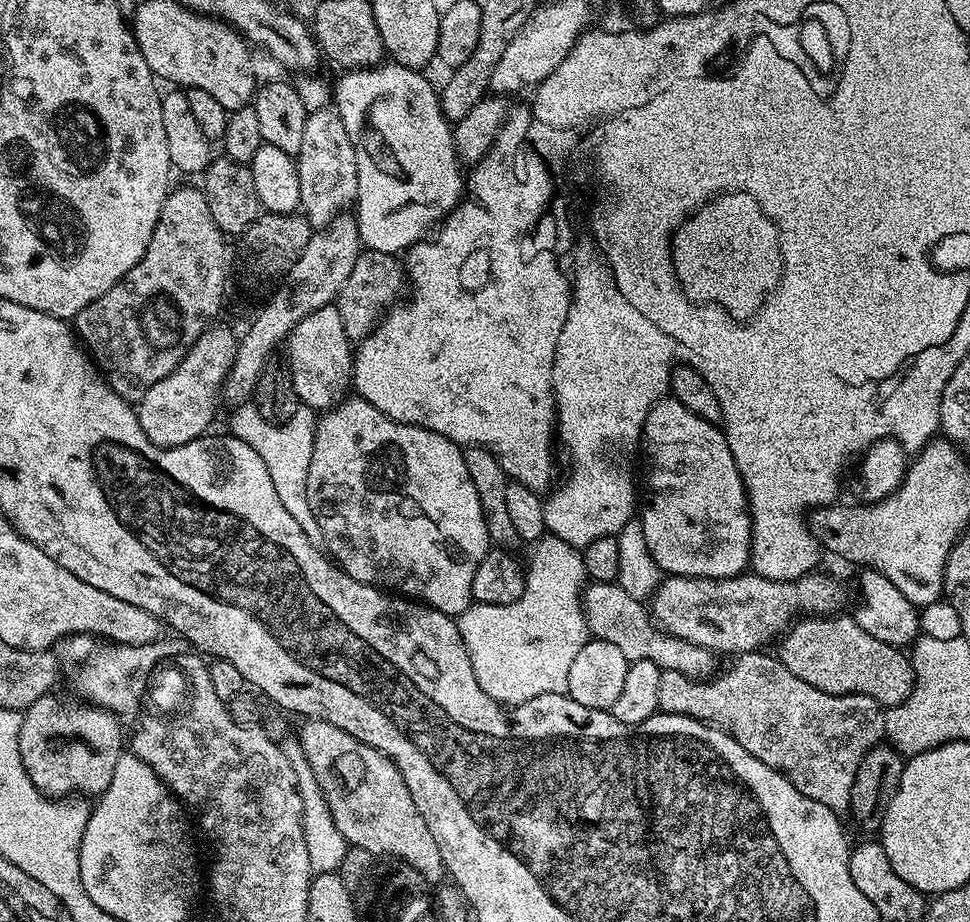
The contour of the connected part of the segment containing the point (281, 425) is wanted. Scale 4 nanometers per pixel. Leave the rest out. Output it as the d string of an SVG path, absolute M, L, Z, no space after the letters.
M252 402L241 403L235 410L237 412L232 416L231 435L246 442L246 446L258 450L258 458L262 458L262 462L266 462L266 470L270 470L270 482L274 482L274 490L282 506L286 506L288 513L294 514L294 522L302 526L302 534L306 534L312 544L323 545L318 518L314 518L314 510L310 510L310 502L306 498L306 478L310 470L310 458L314 454L317 409L301 406L294 410L289 420L283 422L269 420Z

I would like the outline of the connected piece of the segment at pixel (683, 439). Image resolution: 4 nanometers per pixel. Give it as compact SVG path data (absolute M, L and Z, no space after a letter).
M671 398L659 400L646 414L644 434L642 437L642 452L648 455L648 464L652 469L648 472L648 488L652 493L648 496L648 505L641 507L638 519L642 530L646 534L646 546L654 558L657 569L668 576L697 576L698 578L710 578L711 580L725 580L731 576L739 576L749 567L752 554L752 514L748 507L748 489L746 482L740 477L740 466L734 462L731 443L724 436L723 431L717 425L698 418L698 414L690 414L682 402Z

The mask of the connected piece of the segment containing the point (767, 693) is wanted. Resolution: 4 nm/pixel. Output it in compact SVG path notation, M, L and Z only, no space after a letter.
M763 651L742 652L735 657L736 665L729 672L711 678L693 678L684 673L661 671L658 678L658 709L679 716L689 716L722 729L742 750L754 754L758 762L770 766L774 772L782 772L806 798L822 802L837 814L851 809L850 790L854 786L854 774L862 766L862 758L885 739L885 709L874 698L848 692L845 696L826 694L810 682L802 682L775 655L763 656Z

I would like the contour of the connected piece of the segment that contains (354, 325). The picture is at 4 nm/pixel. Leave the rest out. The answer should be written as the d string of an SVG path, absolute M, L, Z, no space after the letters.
M364 250L354 262L354 268L334 304L342 314L342 326L346 330L349 341L361 342L367 339L389 309L401 299L400 291L406 288L406 268L401 261L399 264L396 260L399 259L390 252Z

